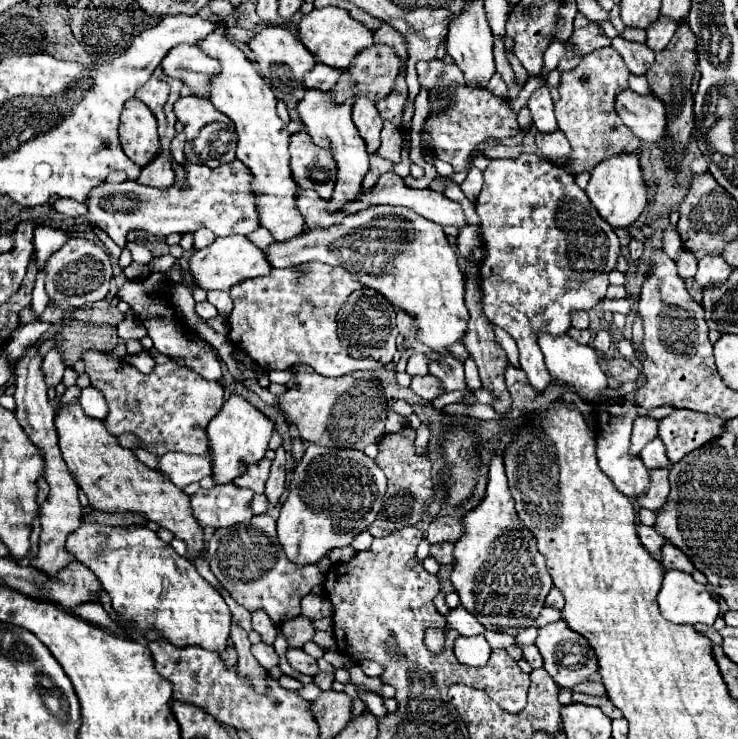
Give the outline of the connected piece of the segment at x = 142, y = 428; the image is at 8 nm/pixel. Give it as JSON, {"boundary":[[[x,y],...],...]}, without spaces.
{"boundary":[[[85,352],[83,360],[91,386],[99,388],[109,404],[105,426],[113,436],[133,432],[143,442],[143,448],[157,456],[173,450],[185,454],[209,454],[205,428],[225,402],[225,388],[221,382],[205,380],[195,370],[173,362],[155,364],[153,372],[141,374],[135,366],[123,360],[107,360],[101,352]]]}

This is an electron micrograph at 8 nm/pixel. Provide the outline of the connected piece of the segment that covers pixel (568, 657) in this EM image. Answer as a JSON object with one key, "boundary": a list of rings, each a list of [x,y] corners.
{"boundary":[[[557,620],[557,622],[551,622],[547,626],[541,626],[535,646],[539,648],[539,652],[541,652],[543,660],[545,660],[543,668],[553,676],[553,680],[559,686],[573,688],[573,686],[577,686],[581,682],[589,682],[589,676],[599,672],[595,650],[589,646],[585,636],[579,636],[575,630],[571,630],[565,624],[565,620]]]}

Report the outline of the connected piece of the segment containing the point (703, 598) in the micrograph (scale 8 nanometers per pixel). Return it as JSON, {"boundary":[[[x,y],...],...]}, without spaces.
{"boundary":[[[667,570],[657,594],[661,616],[673,624],[713,624],[719,616],[717,600],[707,588],[681,570]]]}

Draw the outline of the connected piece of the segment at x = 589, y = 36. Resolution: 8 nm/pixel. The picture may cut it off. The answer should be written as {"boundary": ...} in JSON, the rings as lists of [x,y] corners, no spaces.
{"boundary":[[[591,22],[587,28],[581,28],[581,30],[575,30],[571,40],[569,40],[577,50],[579,50],[579,56],[577,60],[583,56],[583,54],[589,54],[597,48],[603,48],[603,46],[609,46],[611,40],[607,38],[607,34],[601,30],[601,26],[597,22]]]}

